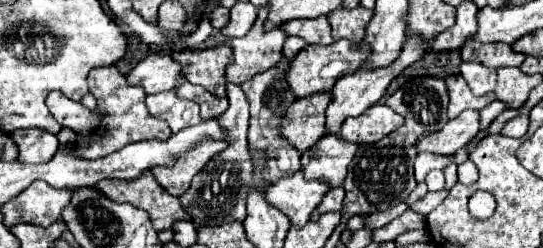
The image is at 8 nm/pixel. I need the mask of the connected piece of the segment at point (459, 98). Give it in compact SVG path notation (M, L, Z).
M462 76L446 78L446 86L448 86L448 94L450 94L450 104L448 104L448 116L450 118L456 118L460 112L464 112L468 108L482 110L484 106L488 106L494 100L494 94L486 94L480 98L474 96Z

